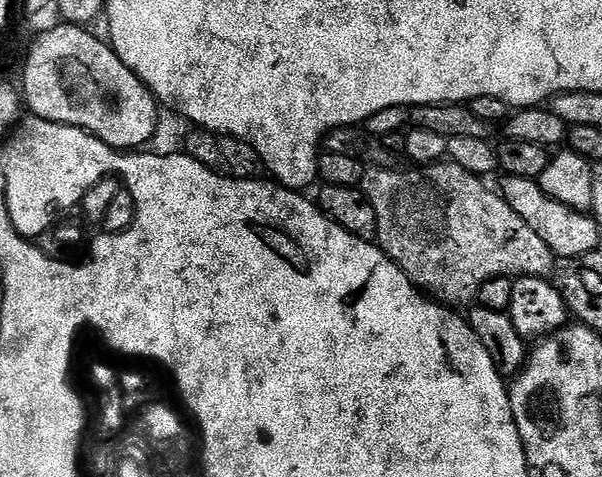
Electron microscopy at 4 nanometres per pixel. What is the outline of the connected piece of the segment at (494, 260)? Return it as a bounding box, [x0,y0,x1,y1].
[362,162,554,310]

